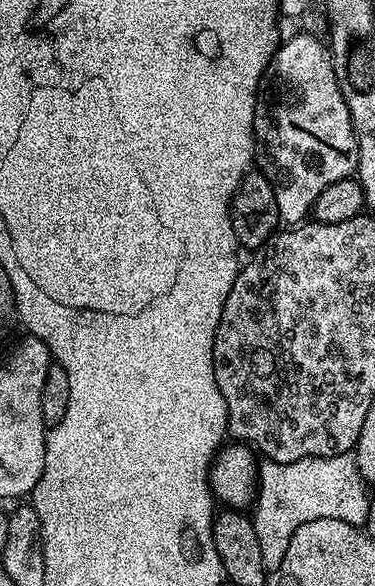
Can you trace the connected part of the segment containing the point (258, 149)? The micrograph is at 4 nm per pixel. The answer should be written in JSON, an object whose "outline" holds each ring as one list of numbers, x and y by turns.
{"outline":[[293,34,290,38,288,35,270,60,255,104,253,153,256,169,265,175,275,192,279,219,289,228,310,217,316,198,328,185,356,175,359,144,355,140,355,128,351,128,351,112,347,112,347,100,343,100,339,80,335,80,328,45,315,35]]}

